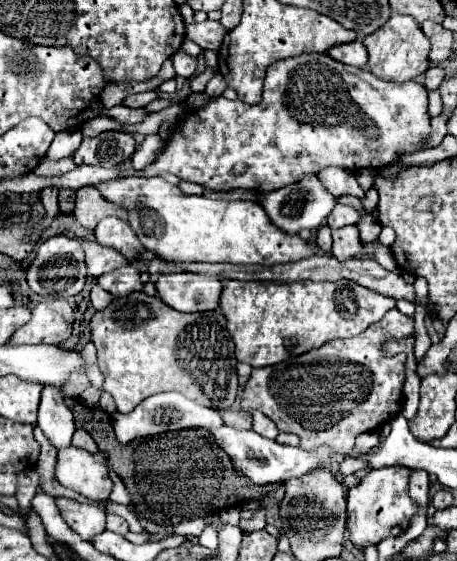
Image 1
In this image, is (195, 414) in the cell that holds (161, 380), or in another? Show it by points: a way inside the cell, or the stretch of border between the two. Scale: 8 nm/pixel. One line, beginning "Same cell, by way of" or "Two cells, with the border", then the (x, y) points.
Two cells, with the border (118, 412), (123, 414), (132, 412), (145, 398), (166, 391), (181, 392), (182, 395), (203, 406), (220, 411)

